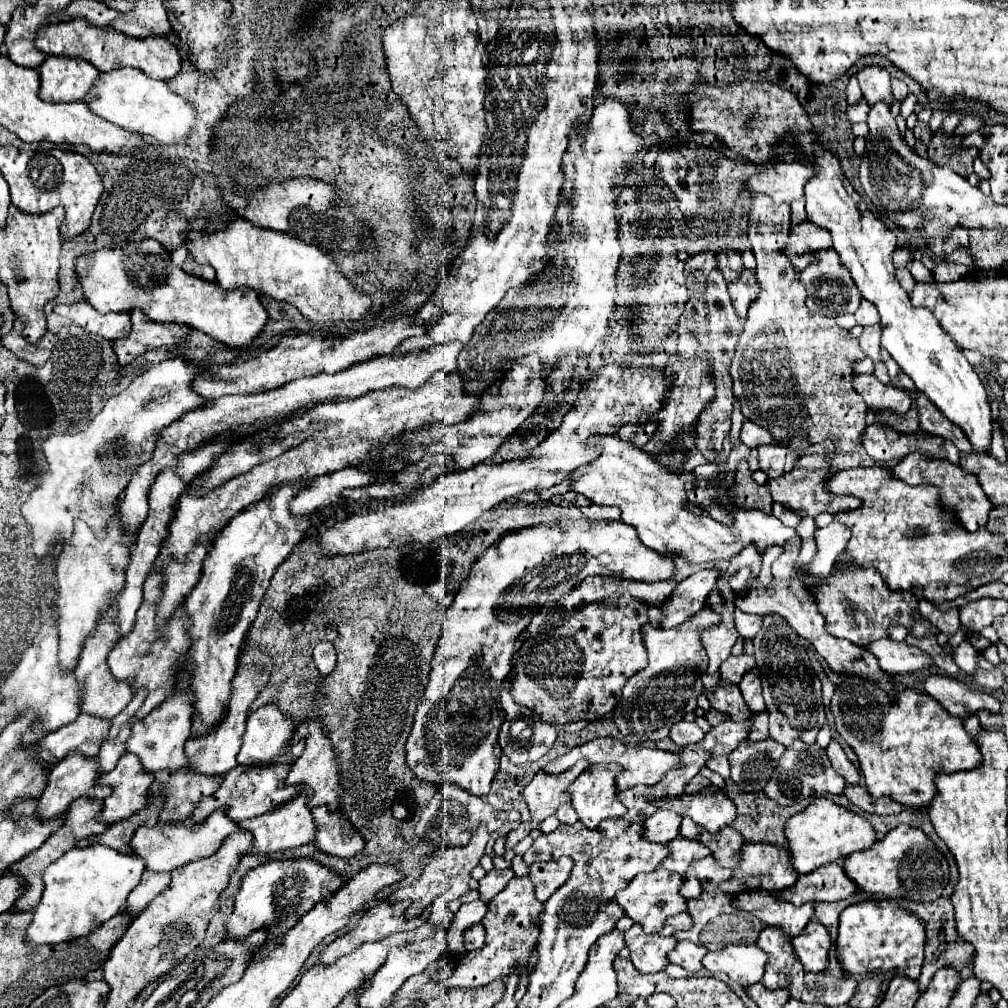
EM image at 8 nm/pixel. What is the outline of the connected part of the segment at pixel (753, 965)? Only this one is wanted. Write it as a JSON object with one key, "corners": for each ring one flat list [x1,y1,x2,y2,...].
{"corners":[[727,945,721,951,709,951,703,959,703,965,709,973,727,973,731,981,741,987,759,983,763,977,763,967,767,963,767,955,757,945]]}

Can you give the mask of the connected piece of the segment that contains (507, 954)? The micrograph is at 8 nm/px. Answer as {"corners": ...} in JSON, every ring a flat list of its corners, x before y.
{"corners":[[513,877,507,887,493,897,489,903,489,909,481,923,485,923,487,931,487,943,479,951,467,951,459,965,451,971,451,975,445,979,447,987,479,987,487,985,493,979,499,979,503,975,509,975,513,967,527,965,529,951,533,949,537,935,539,935,539,915,544,907,541,901,535,897,535,887,527,877]]}

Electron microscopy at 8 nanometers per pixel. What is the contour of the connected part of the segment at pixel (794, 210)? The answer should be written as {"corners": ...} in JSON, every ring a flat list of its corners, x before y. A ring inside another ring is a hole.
{"corners":[[805,198,793,201,791,207,791,222,798,224,807,220,807,213,805,210]]}

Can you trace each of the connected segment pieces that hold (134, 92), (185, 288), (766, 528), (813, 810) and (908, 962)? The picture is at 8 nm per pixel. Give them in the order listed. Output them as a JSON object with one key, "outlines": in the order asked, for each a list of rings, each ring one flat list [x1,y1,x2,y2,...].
{"outlines":[[[133,67,101,73,97,79,97,87,89,91,85,103,89,103,93,113,105,117,113,125,119,125,129,131,137,131,141,135,149,135,161,145,187,143,191,129,197,121,197,111,187,99,171,91,165,81,157,81,147,73,143,73,141,69,133,69]],[[153,239,139,245,125,245,119,249,99,249,83,255,77,261,77,277,81,281,85,299,99,313,119,313,141,309,149,319,159,323,179,323,207,333,227,347,247,347,265,329,269,315,255,291,237,287,223,291,217,283,207,283,185,273,171,263,165,247]],[[603,437,603,453,591,465,583,465,573,473,571,491,581,493,599,505,615,505,621,509,621,519,633,525,639,533,639,539,659,551,661,555,679,557,689,565,731,561,745,547,755,545,759,555,765,555,771,547,787,547,787,541,797,535,795,529,785,527,775,515,763,511,747,511,735,505,729,507,733,521,729,525,715,521,707,515,693,515,685,509,689,503,685,493,685,481,691,481,693,475,671,473,659,463,649,459,649,453,637,449,617,437]],[[825,797,813,799,813,803,805,811,793,815,785,823,785,839,787,851,791,855,791,865,799,875,815,871,817,867,833,863,837,859,843,859,855,851,869,849,877,841,875,831,865,817,847,811]],[[863,901,849,905,839,915,839,935,837,935,837,959,849,975,867,973,893,973,911,979,919,977,923,965,925,947,925,927,907,909,899,907,895,901]]]}

